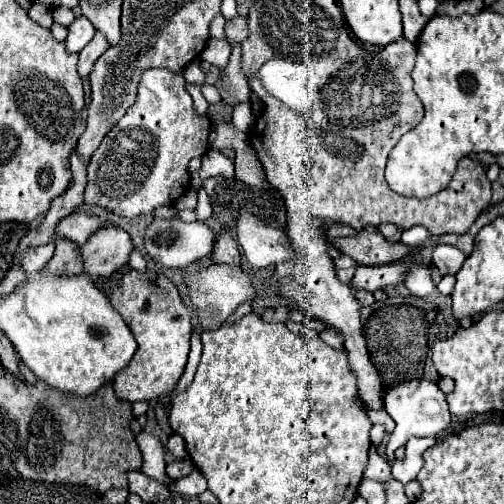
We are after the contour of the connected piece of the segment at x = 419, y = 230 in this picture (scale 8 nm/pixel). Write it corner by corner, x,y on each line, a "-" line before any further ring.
411,227
411,229
405,229
403,235
401,235
401,241
405,245
421,245
425,239
429,237
429,231
425,227

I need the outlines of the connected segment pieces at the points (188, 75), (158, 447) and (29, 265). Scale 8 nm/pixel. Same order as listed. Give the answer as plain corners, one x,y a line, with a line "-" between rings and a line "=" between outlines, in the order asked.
195,59
191,65
187,65
185,69
183,69
183,75
185,75
185,79
189,81
189,83
197,83
197,85
203,85
205,83
205,73
201,71
201,59
=
145,431
137,433
135,439
137,439
137,445
143,451
143,469
141,471
145,475
149,475
149,477
165,483
165,485
173,485
175,481
169,479
167,473
165,473
165,461
163,461
163,445
161,445
161,441
157,437
153,437
151,433
145,433
=
47,243
47,245
35,247
29,253
25,253
25,257
21,259
21,265
23,265
25,273
31,275
31,273
41,271
45,267
45,263
53,257
53,251
55,251
55,243

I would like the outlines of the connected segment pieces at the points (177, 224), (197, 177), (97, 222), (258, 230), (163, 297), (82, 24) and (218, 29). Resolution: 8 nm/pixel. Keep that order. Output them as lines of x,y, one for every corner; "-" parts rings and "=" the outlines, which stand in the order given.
179,217
173,219
153,219
153,223
145,231
145,249
147,253
163,267
173,267
173,269
185,269
191,263
197,263
205,257
211,257
213,245
215,245
215,233
203,223
203,221
193,221
185,223
=
209,149
209,151
203,155
203,167
201,167
201,171
197,171
197,173
193,175
193,179
191,179
191,187
193,187
193,189
201,189
203,181
205,181
207,177
224,176
226,178
233,178
234,175
234,160
225,157
221,151
=
71,213
57,223
53,239
69,239
69,241
81,245
83,241
89,239
89,233
93,233
101,225
107,225
107,223
97,217
85,215
85,213
=
249,213
237,219
237,237
249,265
255,269
299,261
283,229
261,225
261,221
249,217
=
129,269
121,277
119,285
111,291
109,301
127,321
139,343
131,363
115,377
115,395
131,403
171,395
185,369
191,337
191,315
189,309
181,303
177,287
163,273
151,269
=
77,17
67,29
69,29
69,35
65,43
69,53
79,53
95,35
95,27
87,17
=
219,14
211,21
209,26
209,34
211,38
221,39
224,38
224,30
227,20
223,15

